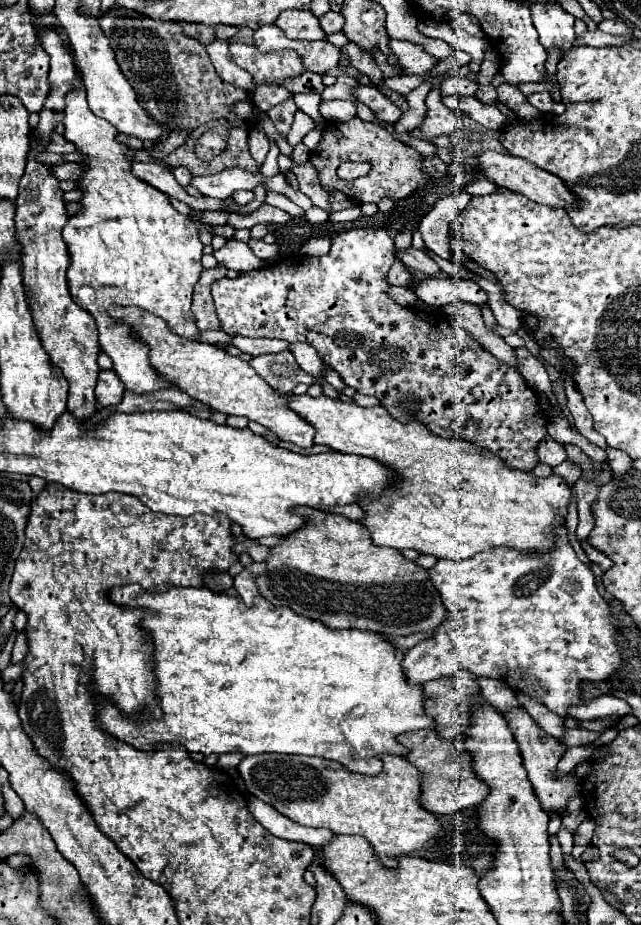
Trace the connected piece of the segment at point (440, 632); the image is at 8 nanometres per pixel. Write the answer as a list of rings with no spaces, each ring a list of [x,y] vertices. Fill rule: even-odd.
[[[566,524],[558,526],[554,530],[556,534],[556,542],[554,542],[554,548],[548,552],[548,554],[538,554],[538,552],[518,552],[514,548],[492,548],[488,552],[480,552],[478,556],[472,556],[472,558],[466,558],[466,560],[450,560],[450,558],[442,558],[436,562],[434,568],[430,568],[430,580],[432,584],[438,588],[440,596],[442,596],[442,602],[448,610],[448,616],[446,620],[436,628],[436,634],[432,640],[424,640],[420,642],[418,646],[414,646],[412,650],[406,652],[404,660],[402,660],[402,670],[406,672],[406,680],[410,684],[424,684],[428,680],[436,680],[436,678],[444,678],[444,676],[454,676],[456,672],[460,670],[468,670],[476,676],[488,676],[488,678],[496,678],[504,684],[508,684],[510,688],[518,690],[518,692],[524,692],[532,698],[538,698],[540,702],[544,702],[552,712],[556,712],[558,716],[566,716],[566,710],[570,704],[578,704],[580,702],[580,688],[578,684],[580,682],[600,682],[600,680],[606,680],[608,676],[612,676],[620,666],[622,666],[622,656],[620,656],[620,650],[618,650],[618,644],[616,644],[616,626],[614,626],[614,618],[608,610],[608,604],[604,602],[604,598],[598,594],[596,590],[596,584],[594,584],[594,574],[592,570],[578,560],[570,540],[568,540],[568,528]]]

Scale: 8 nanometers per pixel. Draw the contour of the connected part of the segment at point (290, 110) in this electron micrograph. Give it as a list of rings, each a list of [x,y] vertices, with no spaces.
[[[288,98],[288,100],[284,100],[284,102],[280,102],[280,104],[276,104],[268,114],[270,114],[270,118],[272,118],[272,122],[276,124],[276,129],[286,137],[288,134],[293,120],[294,120],[294,112],[296,112],[298,108],[296,108],[296,104],[294,104],[294,100],[292,98]]]

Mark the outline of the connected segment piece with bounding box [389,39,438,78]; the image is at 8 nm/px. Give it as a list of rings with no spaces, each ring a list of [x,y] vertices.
[[[390,39],[389,47],[400,62],[400,68],[404,68],[404,72],[408,72],[410,76],[420,76],[426,78],[436,66],[438,66],[438,58],[430,56],[422,46],[405,40]]]

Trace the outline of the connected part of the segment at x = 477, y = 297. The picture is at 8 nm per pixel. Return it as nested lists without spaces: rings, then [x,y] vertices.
[[[444,276],[432,278],[414,278],[410,290],[416,294],[418,300],[430,306],[448,306],[456,300],[470,300],[470,304],[484,306],[488,302],[488,294],[478,288],[470,280],[454,280]]]

